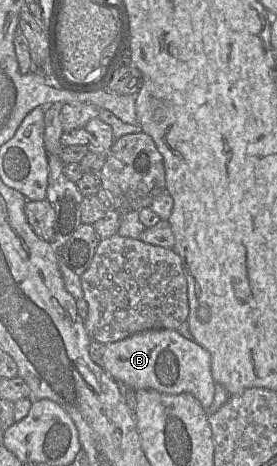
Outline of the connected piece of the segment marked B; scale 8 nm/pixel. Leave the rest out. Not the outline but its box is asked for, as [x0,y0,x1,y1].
[103,329,215,410]

